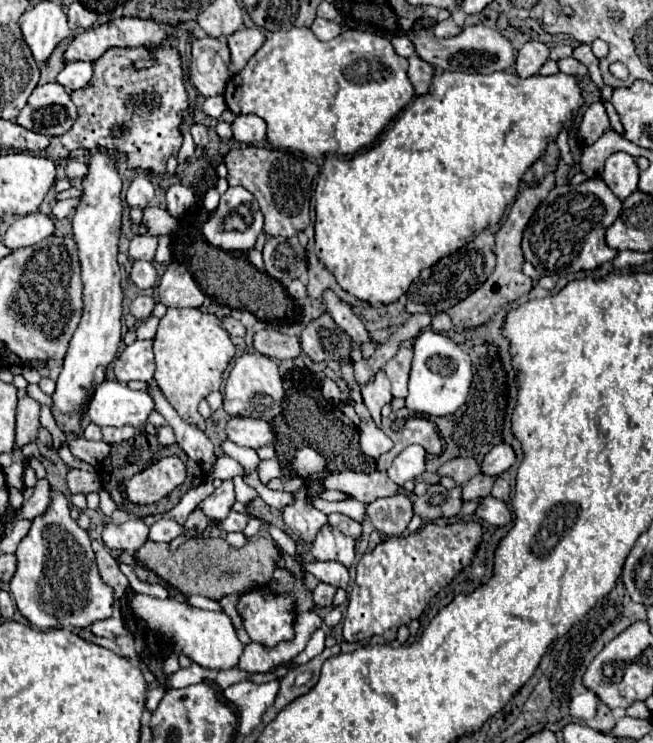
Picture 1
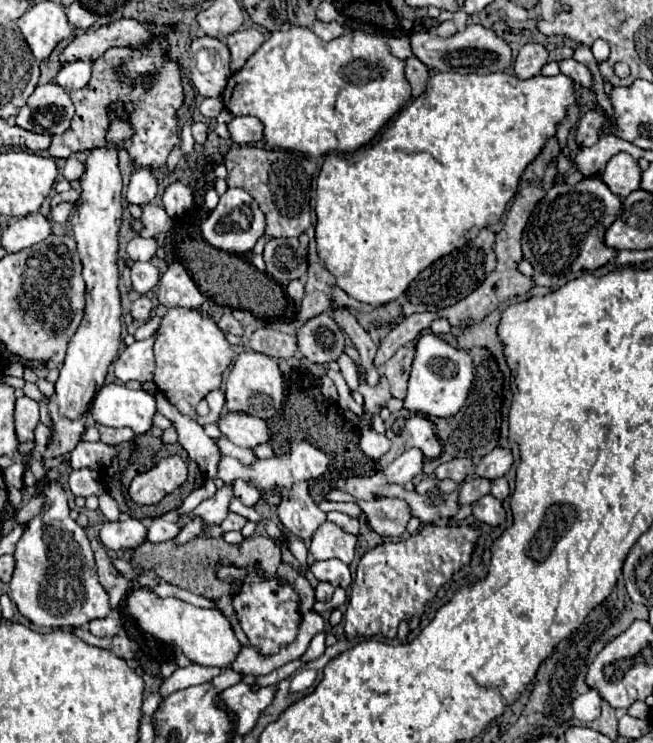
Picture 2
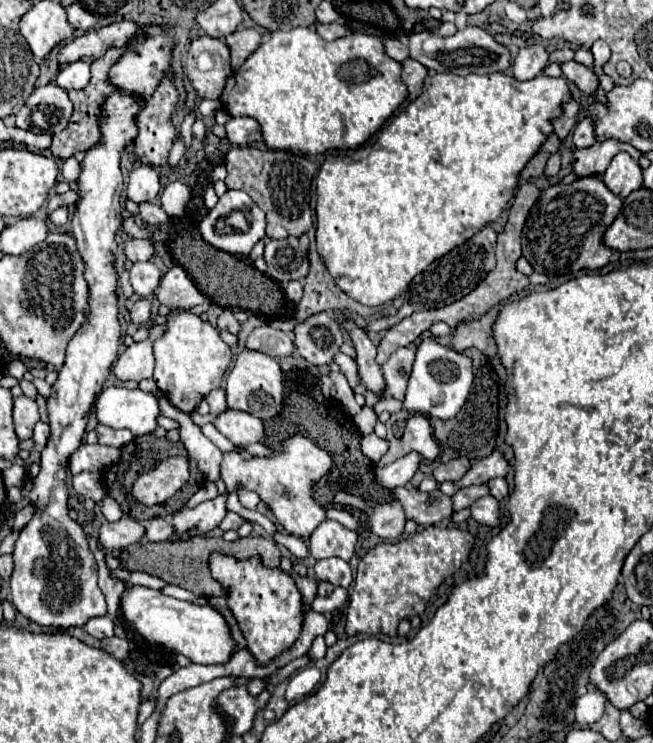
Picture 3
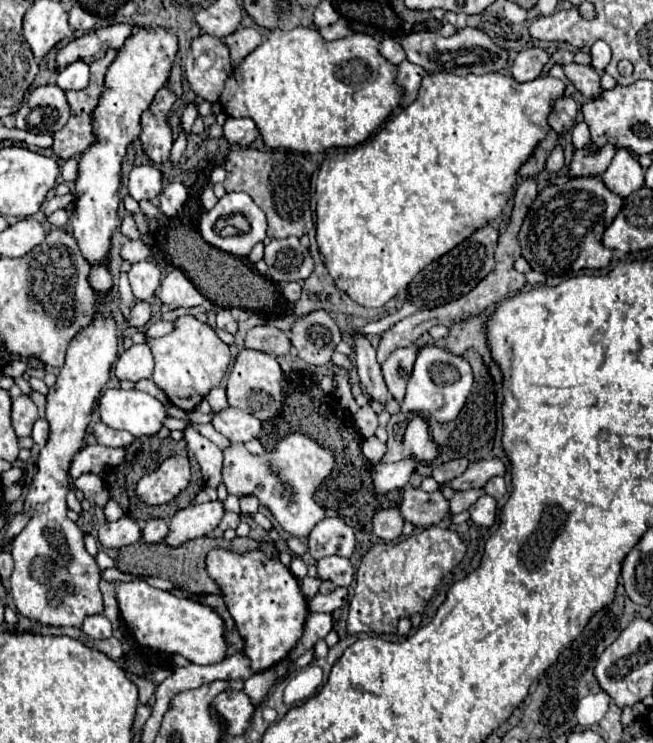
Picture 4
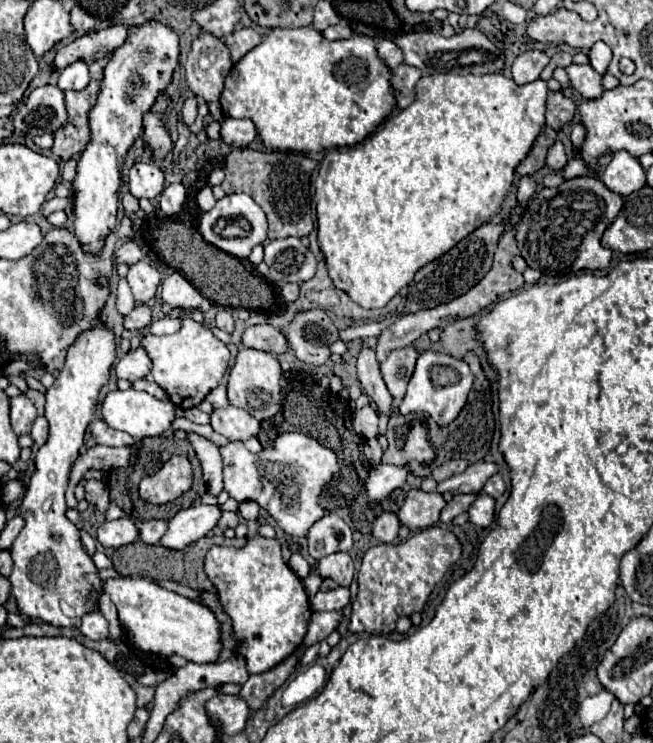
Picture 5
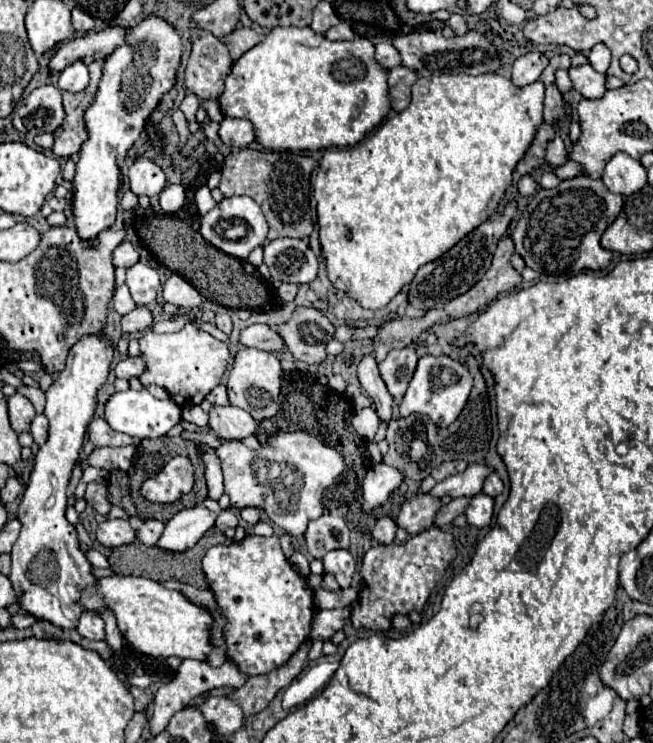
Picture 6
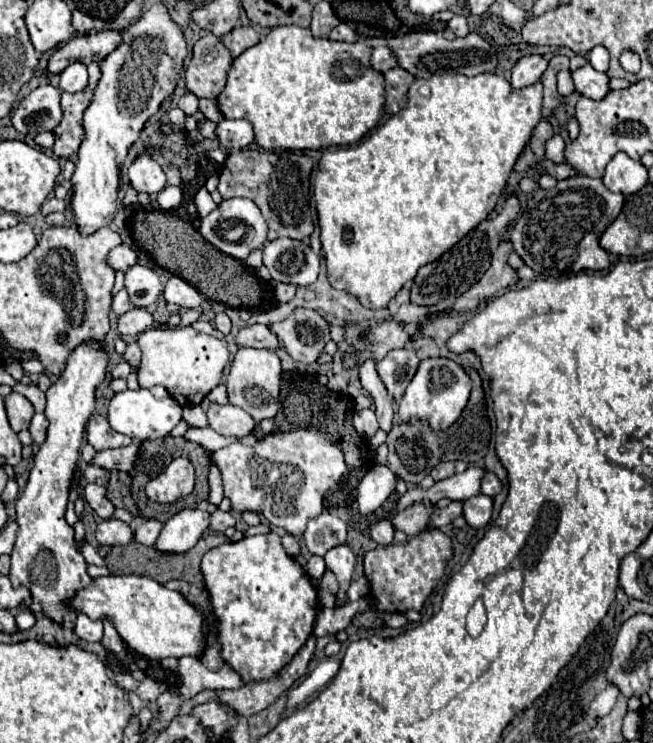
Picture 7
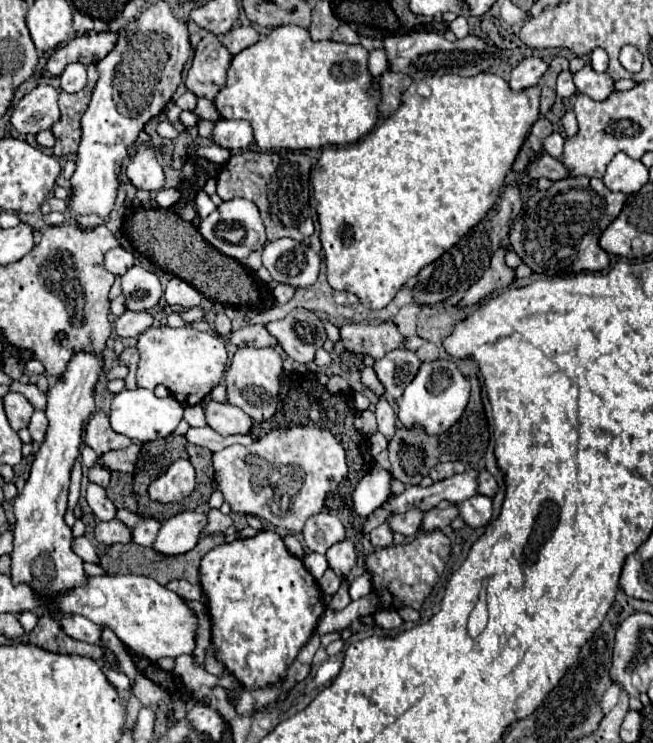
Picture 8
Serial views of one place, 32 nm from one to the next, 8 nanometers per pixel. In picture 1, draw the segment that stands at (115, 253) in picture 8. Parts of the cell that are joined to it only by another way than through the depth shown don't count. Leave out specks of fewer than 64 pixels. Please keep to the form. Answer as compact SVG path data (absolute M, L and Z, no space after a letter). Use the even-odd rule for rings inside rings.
M134 236L128 248L128 256L132 260L152 260L158 246L156 236Z

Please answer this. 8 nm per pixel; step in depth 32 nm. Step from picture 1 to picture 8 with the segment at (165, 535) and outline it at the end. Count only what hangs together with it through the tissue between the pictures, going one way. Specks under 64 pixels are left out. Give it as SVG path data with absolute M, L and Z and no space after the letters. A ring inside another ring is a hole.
M144 518L142 522L136 524L136 528L132 530L132 542L140 544L140 546L152 546L154 538L160 530L160 522L154 518Z

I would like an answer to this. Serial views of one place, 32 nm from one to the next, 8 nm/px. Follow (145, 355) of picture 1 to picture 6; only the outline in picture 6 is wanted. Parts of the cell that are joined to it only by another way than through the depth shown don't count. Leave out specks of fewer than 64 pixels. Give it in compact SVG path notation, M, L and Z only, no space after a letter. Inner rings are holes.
M142 356L140 358L124 358L114 368L114 374L116 374L116 378L130 378L130 376L140 376L142 370L144 370Z

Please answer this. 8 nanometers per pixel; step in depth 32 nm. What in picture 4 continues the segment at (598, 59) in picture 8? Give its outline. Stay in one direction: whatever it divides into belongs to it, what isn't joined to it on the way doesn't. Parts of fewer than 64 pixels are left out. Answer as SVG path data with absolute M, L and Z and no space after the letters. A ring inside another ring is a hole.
M598 40L598 42L592 46L590 56L592 56L592 68L594 68L596 72L600 72L600 74L602 74L602 72L604 72L604 68L608 66L610 58L612 58L612 52L610 52L610 46L608 46L606 42Z

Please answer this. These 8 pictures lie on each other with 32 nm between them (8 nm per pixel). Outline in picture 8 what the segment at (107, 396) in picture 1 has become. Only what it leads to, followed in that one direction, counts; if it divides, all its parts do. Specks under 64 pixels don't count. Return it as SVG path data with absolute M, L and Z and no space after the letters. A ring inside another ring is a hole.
M126 388L120 394L116 394L116 398L112 400L110 424L112 424L114 432L124 434L134 442L146 444L146 442L154 442L158 438L170 436L176 430L176 426L180 424L182 414L184 414L184 406L172 396L158 398L152 390L146 390L146 388L136 388L136 390Z

